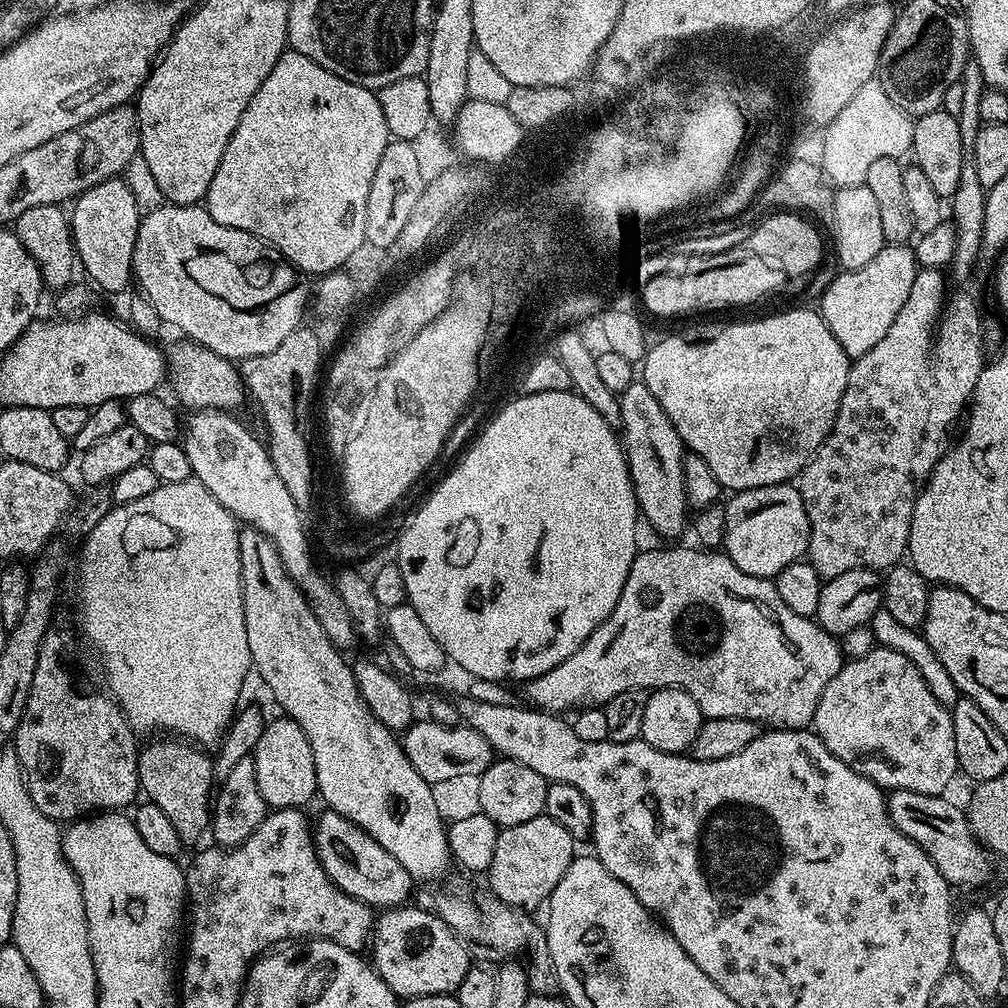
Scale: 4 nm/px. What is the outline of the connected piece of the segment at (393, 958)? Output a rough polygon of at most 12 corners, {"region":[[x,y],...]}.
{"region":[[381,911],[371,963],[397,998],[446,996],[465,944],[435,912]]}

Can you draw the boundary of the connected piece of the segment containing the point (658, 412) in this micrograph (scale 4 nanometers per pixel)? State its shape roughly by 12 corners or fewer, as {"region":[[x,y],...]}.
{"region":[[642,382],[619,393],[641,517],[672,542],[690,524],[674,422]]}

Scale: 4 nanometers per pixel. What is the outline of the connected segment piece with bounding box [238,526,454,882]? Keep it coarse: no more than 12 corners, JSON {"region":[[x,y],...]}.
{"region":[[240,528],[254,672],[316,790],[416,882],[453,867],[432,785],[366,706],[274,542]]}

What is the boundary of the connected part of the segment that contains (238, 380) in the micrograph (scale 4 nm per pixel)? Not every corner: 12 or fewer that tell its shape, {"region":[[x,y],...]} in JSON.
{"region":[[189,340],[167,349],[168,380],[188,410],[228,410],[239,369]]}

